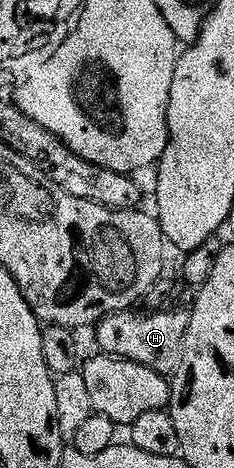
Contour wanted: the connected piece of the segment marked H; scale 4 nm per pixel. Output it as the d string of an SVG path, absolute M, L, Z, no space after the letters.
M176 308L157 313L137 313L136 309L121 310L117 314L108 314L97 323L100 353L111 358L122 358L128 362L143 364L166 376L176 374L181 363L181 353L187 336L190 311Z

